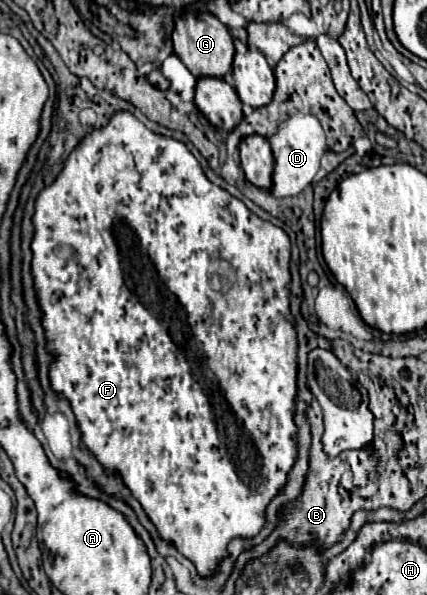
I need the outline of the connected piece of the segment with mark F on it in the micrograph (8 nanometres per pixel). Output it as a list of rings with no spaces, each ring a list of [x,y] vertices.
[[[113,113],[113,117],[109,119],[109,123],[101,129],[93,129],[93,133],[89,133],[89,137],[85,137],[85,141],[81,141],[81,145],[77,145],[77,149],[73,149],[69,153],[69,157],[63,163],[63,169],[59,171],[59,175],[55,177],[55,181],[49,187],[43,187],[41,193],[35,199],[35,213],[31,217],[33,221],[33,241],[31,241],[31,251],[33,251],[33,261],[31,261],[31,275],[33,275],[33,287],[37,293],[37,303],[43,311],[43,319],[41,323],[45,325],[45,339],[47,339],[47,351],[49,355],[53,355],[55,359],[49,365],[49,381],[51,381],[51,391],[61,395],[63,399],[69,401],[73,415],[77,419],[79,431],[81,431],[81,441],[83,445],[89,449],[89,453],[105,467],[107,475],[121,475],[125,487],[133,493],[133,497],[141,503],[141,507],[145,509],[147,517],[151,519],[151,523],[155,525],[159,537],[167,543],[173,543],[177,547],[177,551],[181,555],[185,555],[197,569],[197,573],[201,577],[213,577],[219,571],[219,563],[221,559],[229,557],[227,545],[229,541],[241,537],[241,539],[253,539],[259,535],[261,531],[261,521],[265,521],[265,509],[269,505],[271,499],[275,499],[283,487],[287,485],[287,475],[293,469],[299,449],[297,449],[297,425],[295,425],[295,409],[297,409],[297,327],[295,327],[295,317],[291,313],[291,271],[289,271],[289,261],[291,261],[291,239],[289,235],[281,229],[275,227],[269,221],[259,219],[255,213],[251,213],[247,209],[247,205],[243,201],[239,201],[237,197],[233,197],[229,191],[213,185],[199,161],[193,157],[193,153],[187,149],[185,143],[173,139],[173,137],[165,137],[159,133],[149,131],[137,117],[133,117],[133,113]]]

